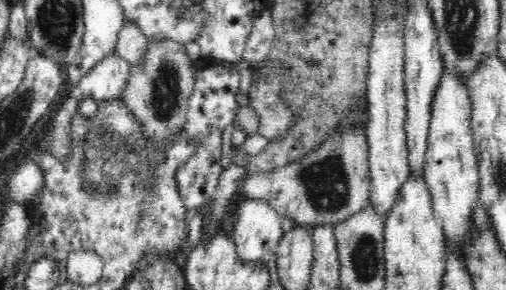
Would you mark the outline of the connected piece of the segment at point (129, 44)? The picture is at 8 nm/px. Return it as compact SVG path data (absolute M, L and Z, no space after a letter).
M125 17L118 34L116 51L130 66L141 66L145 61L148 40L143 31Z

